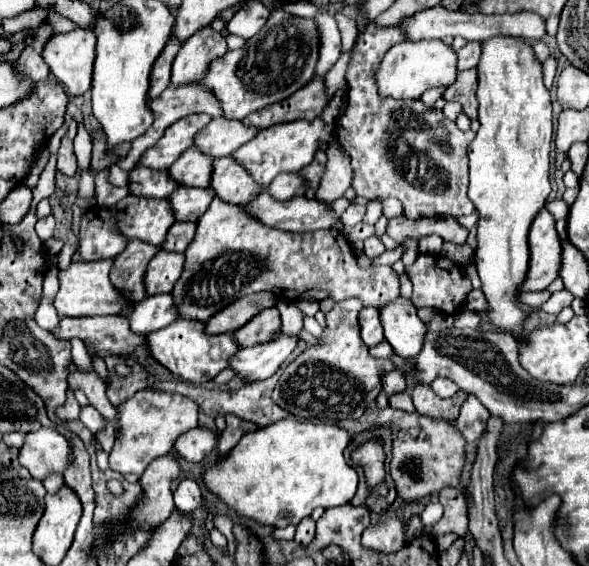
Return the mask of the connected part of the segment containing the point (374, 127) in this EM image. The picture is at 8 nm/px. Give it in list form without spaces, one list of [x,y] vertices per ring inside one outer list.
[[[370,22],[364,32],[358,34],[358,40],[350,52],[350,64],[346,70],[346,108],[336,124],[336,140],[346,150],[352,162],[352,188],[362,198],[380,198],[392,196],[398,198],[404,206],[404,216],[410,220],[430,218],[446,212],[454,212],[454,216],[464,216],[474,212],[474,204],[466,196],[468,192],[468,154],[466,148],[474,140],[474,132],[458,130],[456,122],[448,120],[442,110],[426,108],[420,100],[394,100],[382,98],[378,94],[376,72],[384,58],[384,54],[398,42],[406,40],[406,32],[400,24],[396,26],[378,26]]]

